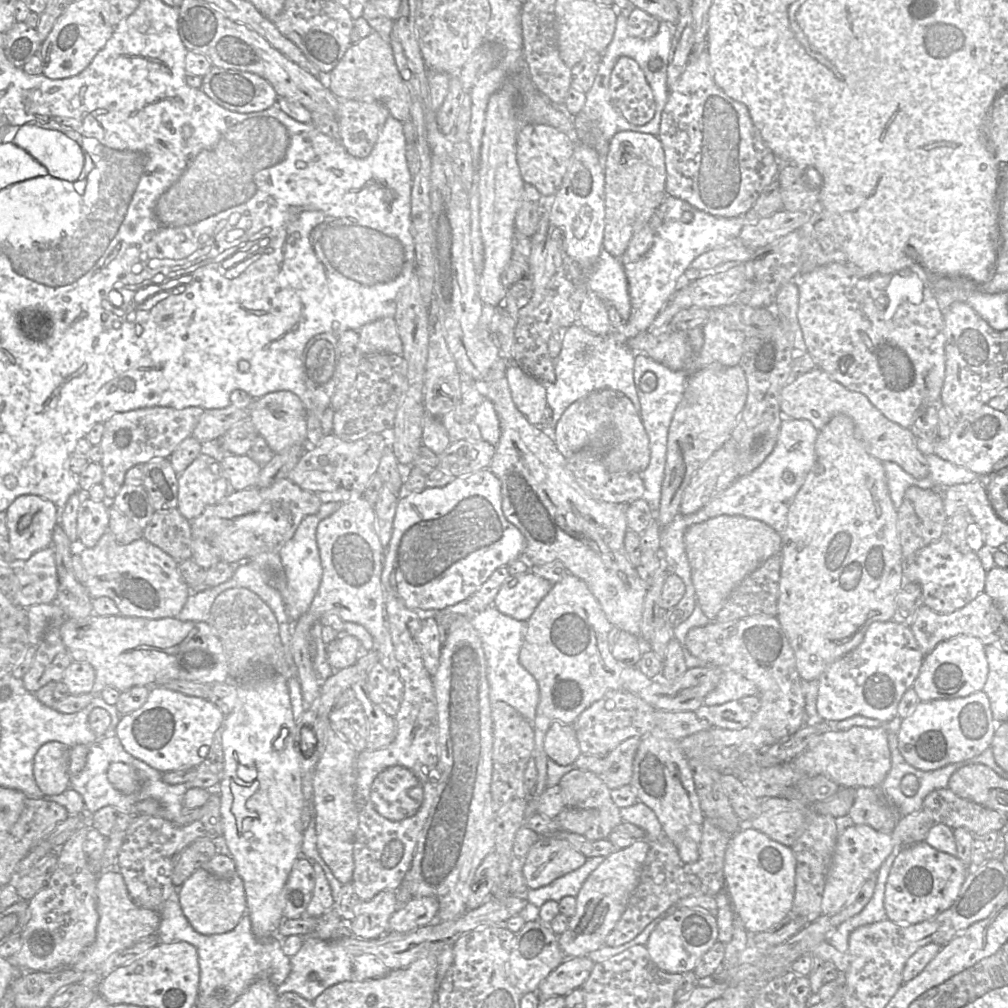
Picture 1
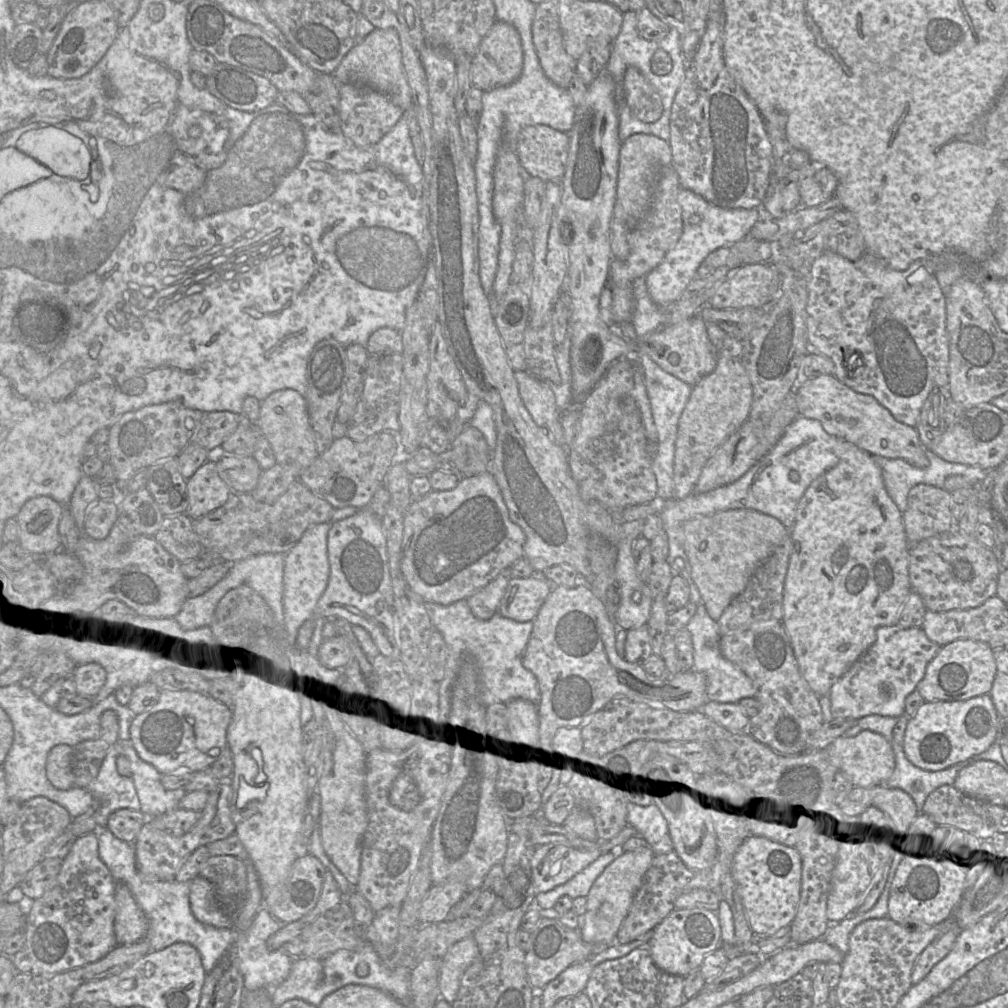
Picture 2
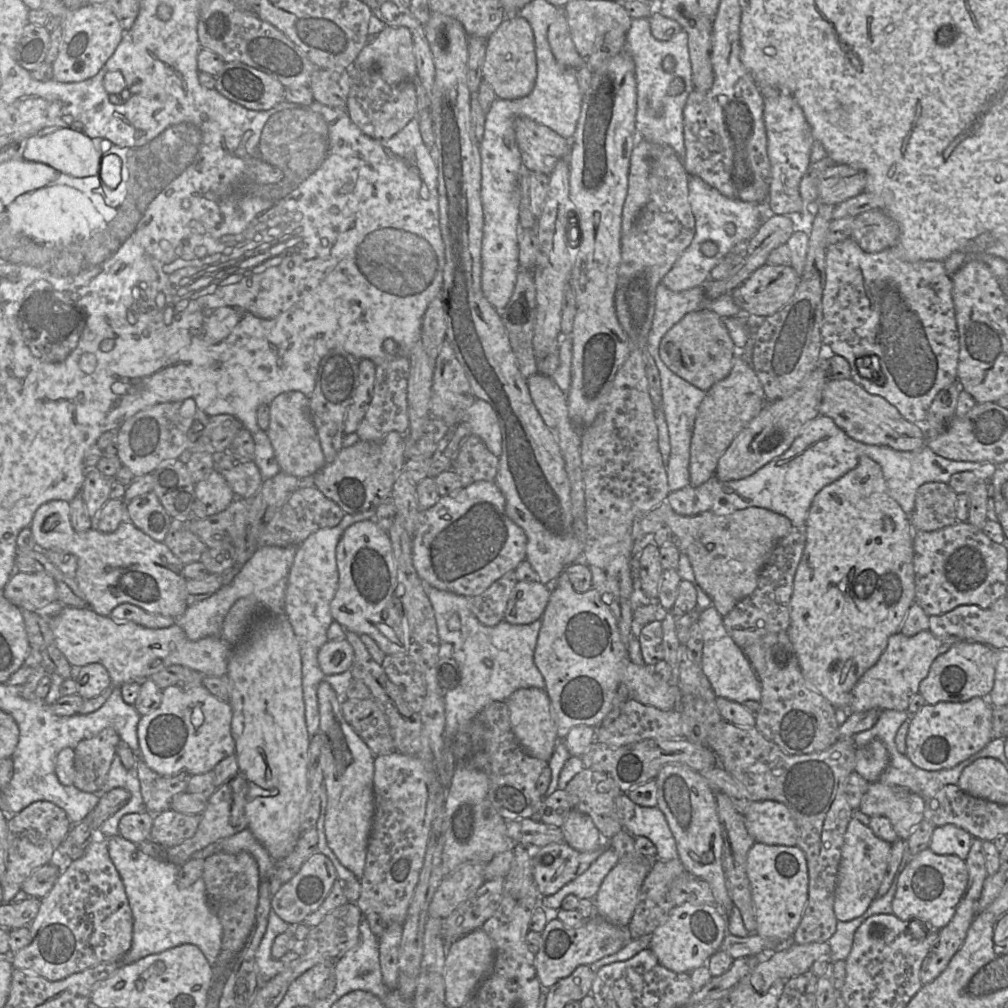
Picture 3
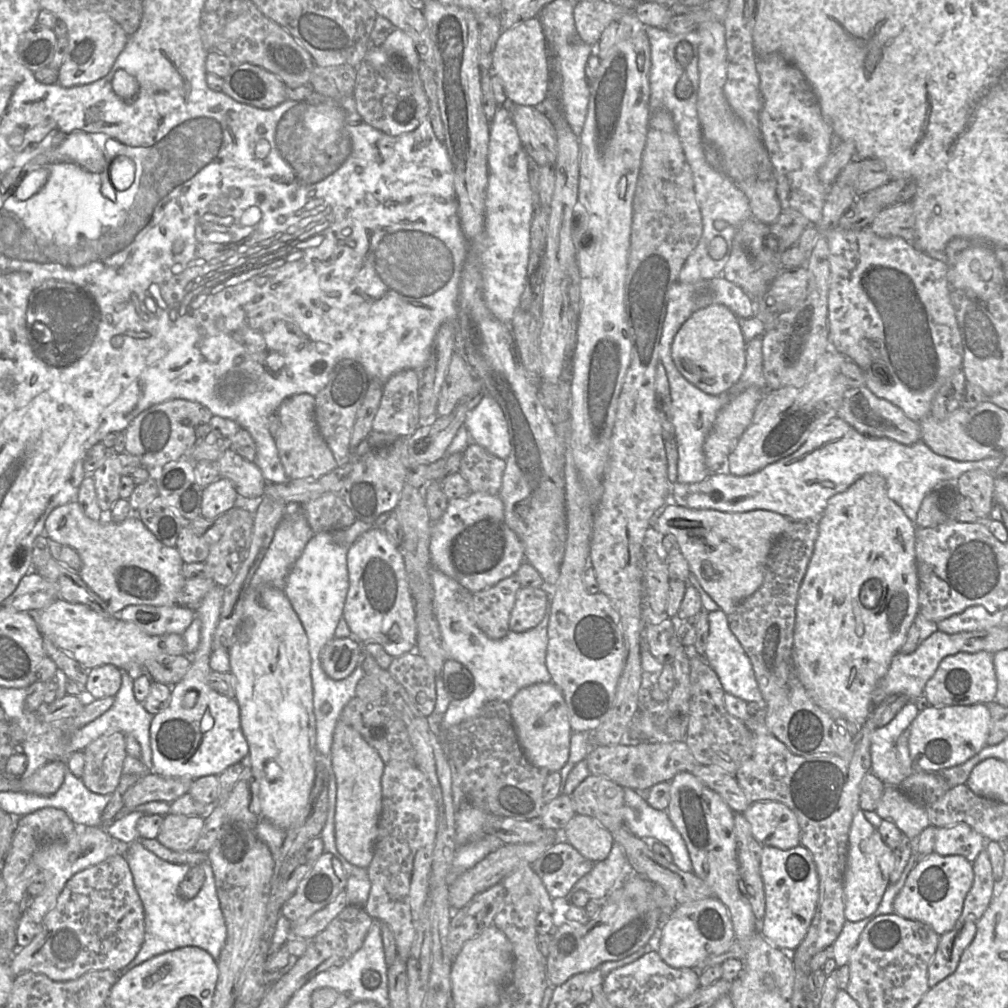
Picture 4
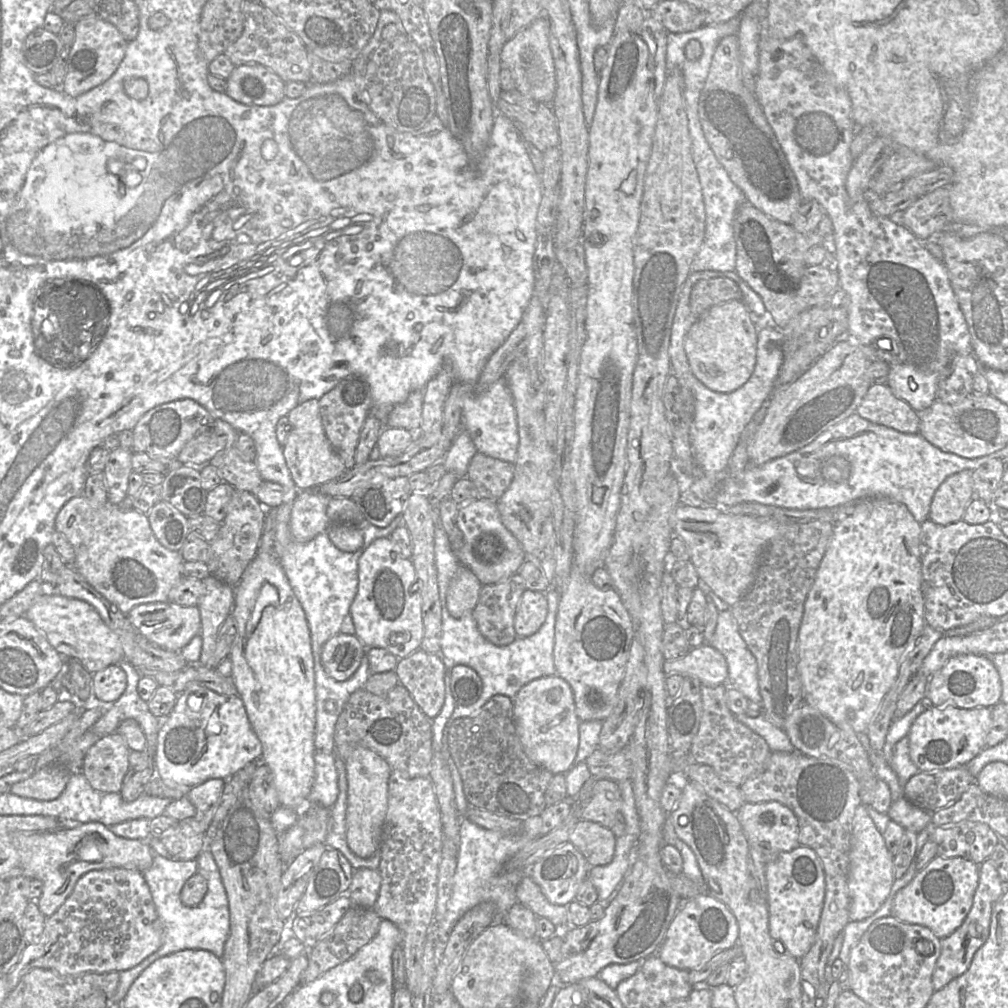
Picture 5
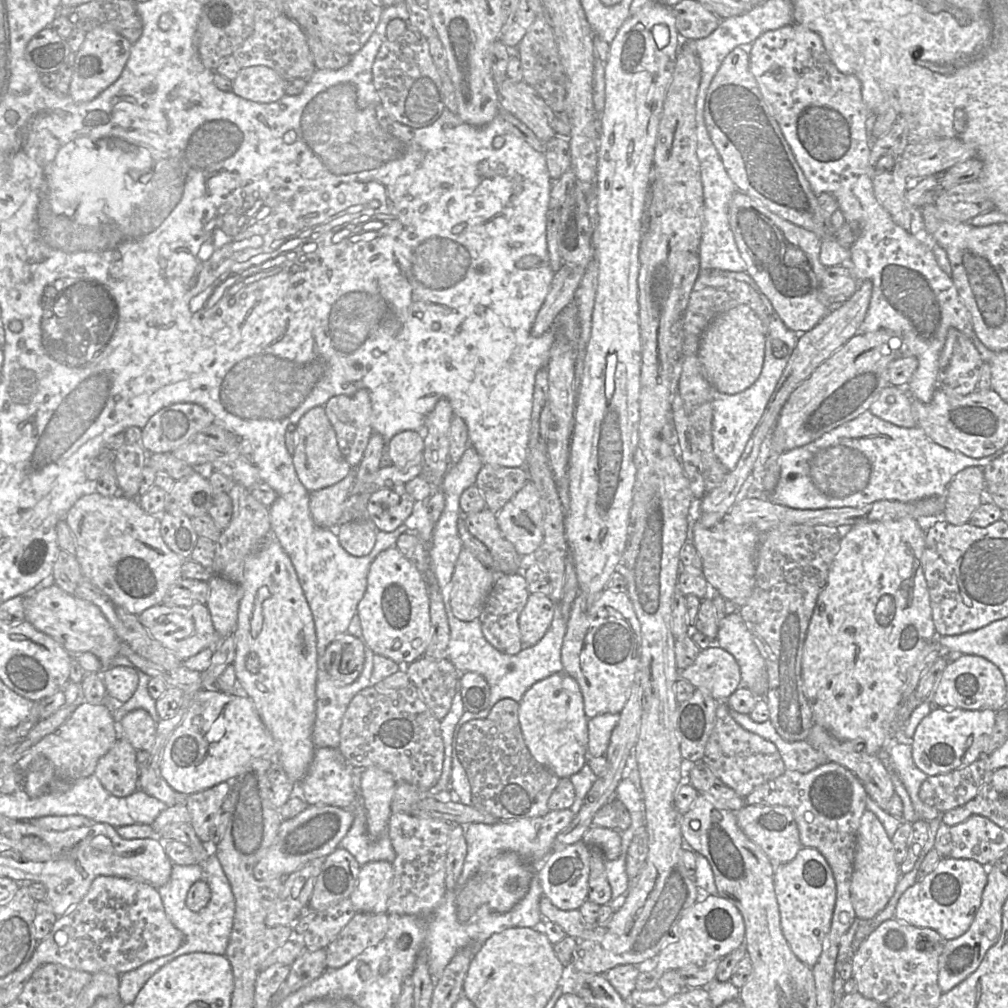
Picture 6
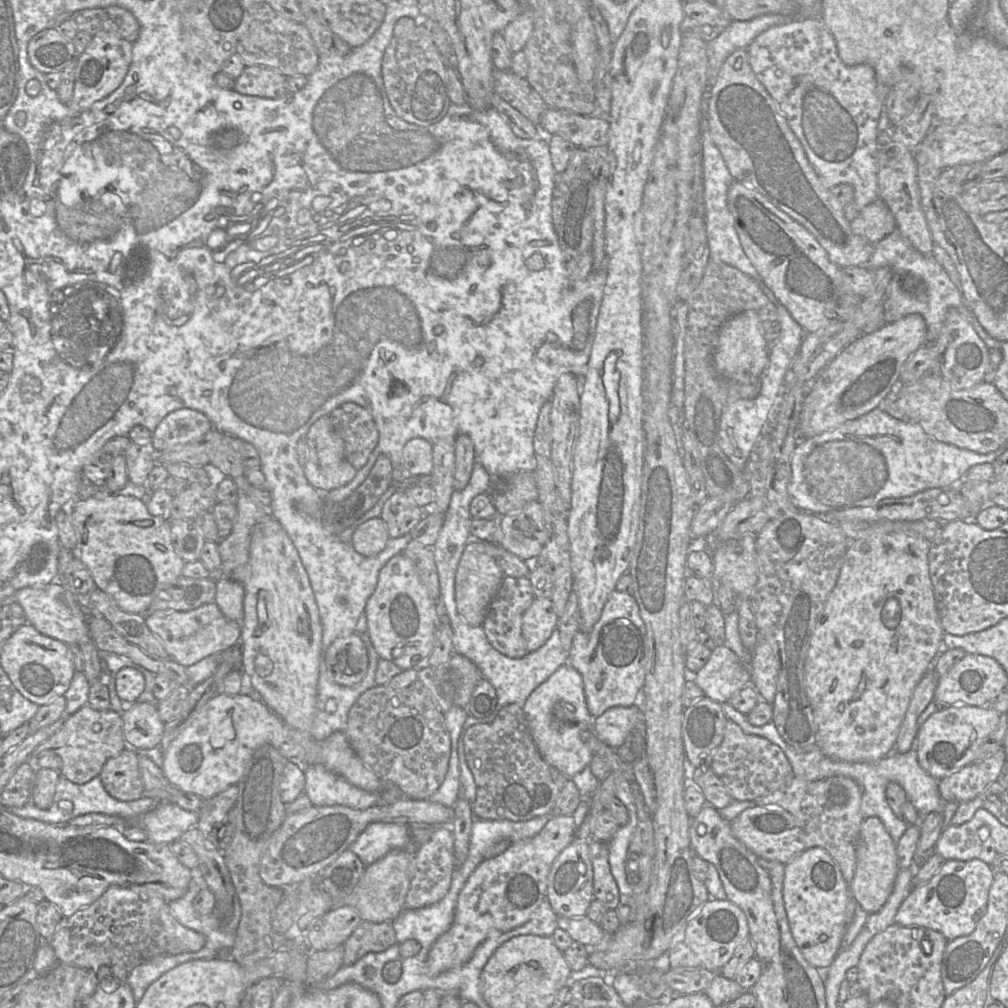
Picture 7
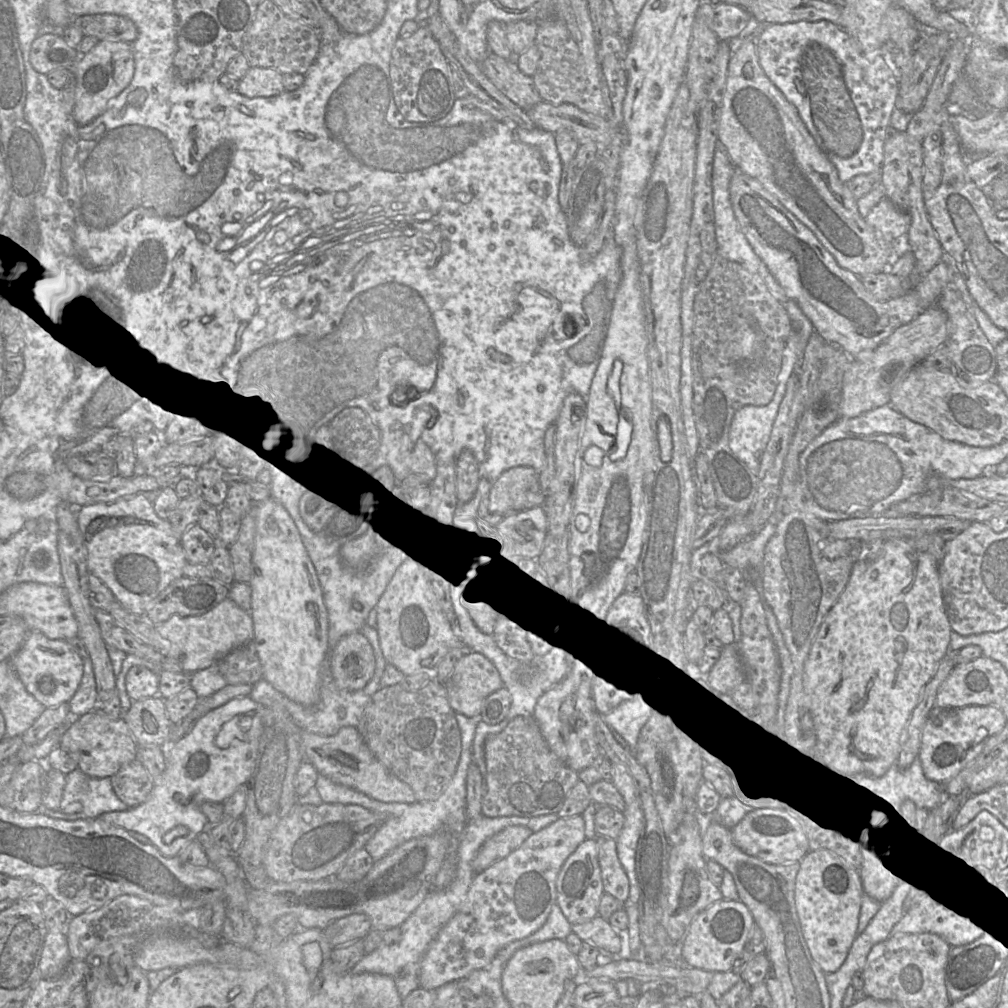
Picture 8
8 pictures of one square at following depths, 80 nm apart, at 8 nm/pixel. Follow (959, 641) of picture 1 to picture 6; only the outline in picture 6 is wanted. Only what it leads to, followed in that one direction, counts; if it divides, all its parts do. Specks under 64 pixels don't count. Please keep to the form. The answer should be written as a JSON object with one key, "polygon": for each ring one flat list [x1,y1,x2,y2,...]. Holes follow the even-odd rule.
{"polygon":[[954,655,934,689,931,702,944,709,993,710,1006,705,1006,683,1002,672,989,660,977,655]]}

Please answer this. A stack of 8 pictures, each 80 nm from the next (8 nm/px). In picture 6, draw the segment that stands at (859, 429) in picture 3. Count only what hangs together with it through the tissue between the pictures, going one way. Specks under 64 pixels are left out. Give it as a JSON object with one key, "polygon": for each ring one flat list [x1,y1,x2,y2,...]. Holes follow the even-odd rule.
{"polygon":[[888,385,868,411,896,426,912,428,917,426,917,423,911,408,911,398,906,388]]}

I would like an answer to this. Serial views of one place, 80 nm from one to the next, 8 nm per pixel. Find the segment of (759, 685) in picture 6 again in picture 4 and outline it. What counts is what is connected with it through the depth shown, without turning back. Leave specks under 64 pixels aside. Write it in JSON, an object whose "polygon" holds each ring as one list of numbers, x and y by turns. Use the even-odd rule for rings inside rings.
{"polygon":[[722,610,708,612,709,635,704,660,717,674,725,693,732,694,744,701,756,702,762,710,766,703,758,686,752,663,737,637,731,631,727,614]]}

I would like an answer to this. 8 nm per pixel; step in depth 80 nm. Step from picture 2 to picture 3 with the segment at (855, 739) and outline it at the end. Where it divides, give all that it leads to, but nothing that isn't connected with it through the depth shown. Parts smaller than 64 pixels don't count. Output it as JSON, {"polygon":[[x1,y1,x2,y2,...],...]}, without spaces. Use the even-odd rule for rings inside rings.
{"polygon":[[874,739,868,745,856,748,854,772,869,784,878,782,888,765,889,753,880,740]]}

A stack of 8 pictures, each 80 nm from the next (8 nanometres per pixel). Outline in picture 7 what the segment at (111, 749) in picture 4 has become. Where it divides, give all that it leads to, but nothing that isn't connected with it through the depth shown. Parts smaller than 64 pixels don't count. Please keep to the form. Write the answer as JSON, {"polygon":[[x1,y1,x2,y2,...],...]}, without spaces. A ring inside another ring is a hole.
{"polygon":[[126,747,104,764,99,775,107,792,120,801,133,801,145,795,136,750]]}

